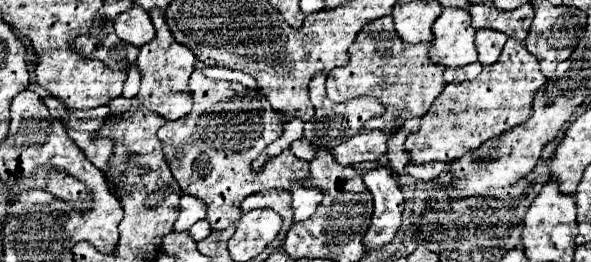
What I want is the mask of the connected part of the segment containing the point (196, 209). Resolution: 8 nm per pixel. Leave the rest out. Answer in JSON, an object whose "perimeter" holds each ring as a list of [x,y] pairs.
{"perimeter":[[[183,193],[179,205],[179,219],[175,221],[173,231],[187,231],[193,223],[205,219],[205,213],[207,213],[207,205],[203,205],[203,201]]]}

